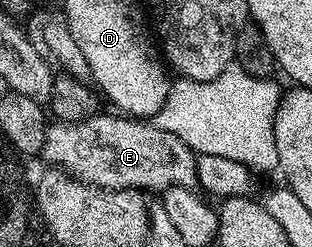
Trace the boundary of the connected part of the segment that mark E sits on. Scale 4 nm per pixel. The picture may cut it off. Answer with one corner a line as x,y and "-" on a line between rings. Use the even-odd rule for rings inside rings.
98,112
89,118
78,118
76,121
57,120
46,125
45,143
41,149
43,158
49,161
46,163
50,167
64,170
66,174
77,178
80,182
85,182
89,186
98,186
104,190
164,192
172,186
192,187
197,182
197,159
192,148
183,144
179,136
171,132
163,132
150,121
113,114

